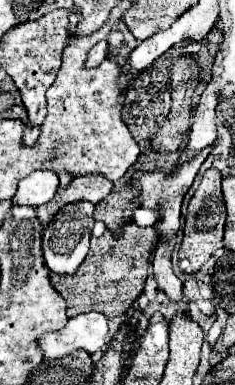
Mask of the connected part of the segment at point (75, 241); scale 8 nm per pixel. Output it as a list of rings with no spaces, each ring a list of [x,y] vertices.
[[[70,204],[64,210],[60,210],[44,230],[44,236],[42,236],[44,264],[52,274],[70,276],[84,262],[88,254],[88,244],[90,244],[90,230],[94,226],[92,212],[94,212],[92,204]]]

